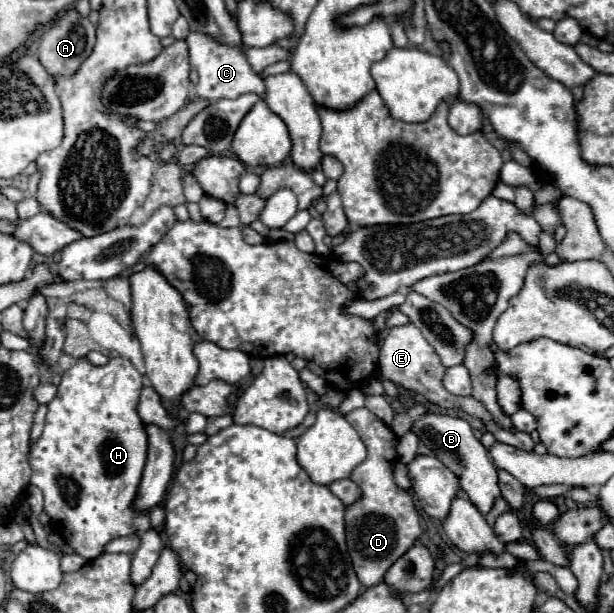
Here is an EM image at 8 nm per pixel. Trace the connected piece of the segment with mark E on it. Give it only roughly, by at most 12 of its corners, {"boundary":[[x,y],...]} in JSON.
{"boundary":[[412,322],[388,330],[382,376],[440,408],[462,408],[498,442],[532,450],[526,432],[502,428],[482,402],[444,388],[434,348]]}

